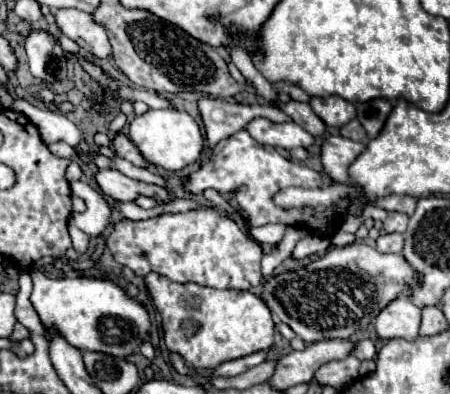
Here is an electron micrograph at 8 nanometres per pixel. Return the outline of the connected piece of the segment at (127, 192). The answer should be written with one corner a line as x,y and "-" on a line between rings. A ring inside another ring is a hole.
98,169
96,183
100,191
118,201
134,201
138,195
154,195
156,199
164,201
164,191
158,185
148,185
136,179
126,177
118,169

